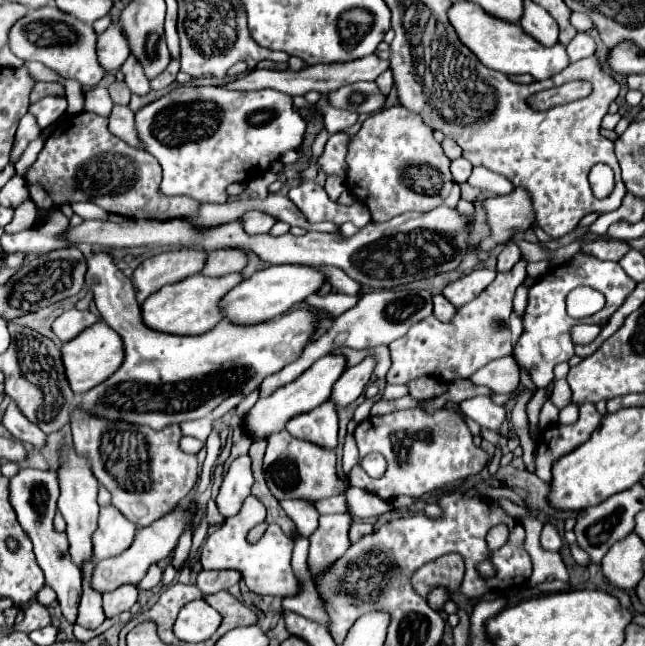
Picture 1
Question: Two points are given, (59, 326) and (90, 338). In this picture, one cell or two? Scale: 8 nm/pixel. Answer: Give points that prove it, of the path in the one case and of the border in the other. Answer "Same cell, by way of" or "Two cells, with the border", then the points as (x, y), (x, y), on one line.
Two cells, with the border (64, 344), (100, 320)

